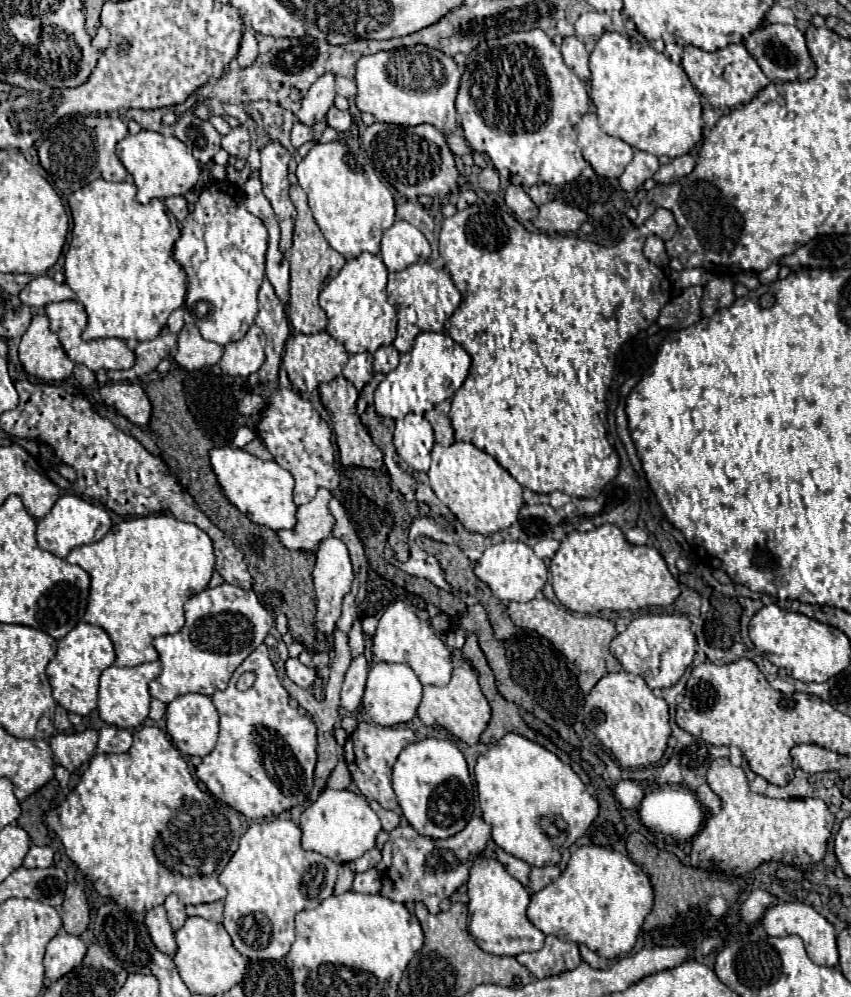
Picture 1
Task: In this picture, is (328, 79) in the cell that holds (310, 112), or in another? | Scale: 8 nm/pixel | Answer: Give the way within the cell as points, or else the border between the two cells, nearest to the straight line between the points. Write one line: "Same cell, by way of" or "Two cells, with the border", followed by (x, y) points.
Same cell, by way of (320, 102)

